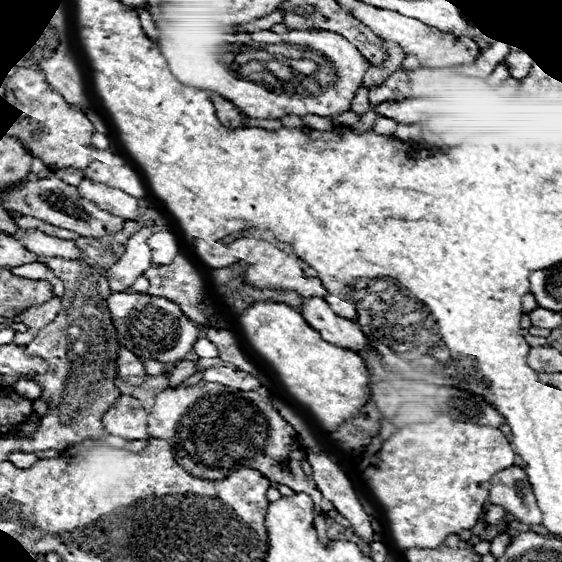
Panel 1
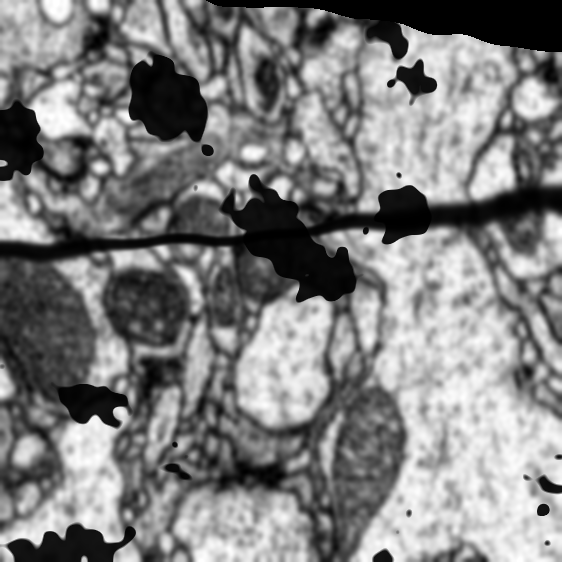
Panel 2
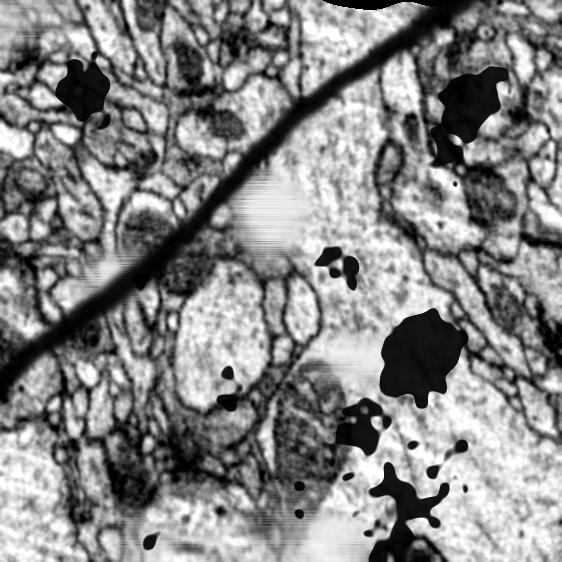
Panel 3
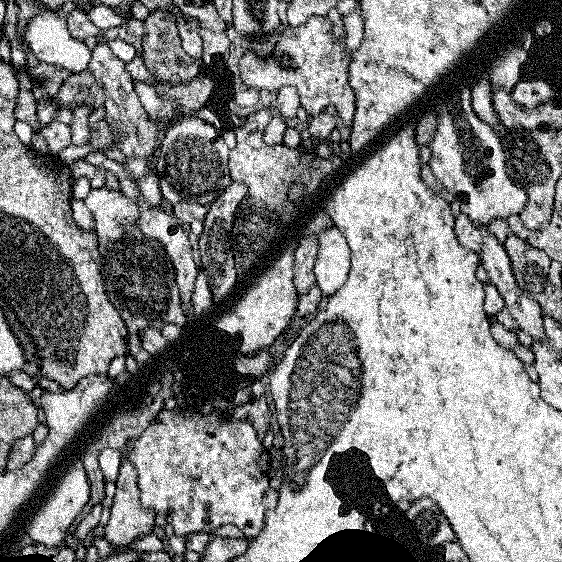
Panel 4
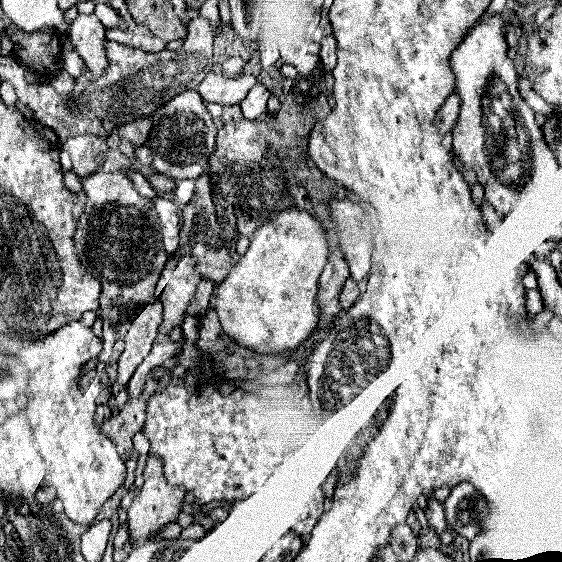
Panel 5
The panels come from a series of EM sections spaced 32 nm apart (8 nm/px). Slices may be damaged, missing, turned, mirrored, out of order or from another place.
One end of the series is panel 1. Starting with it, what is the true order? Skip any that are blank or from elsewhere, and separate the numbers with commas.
1, 5, 2, 4, 3

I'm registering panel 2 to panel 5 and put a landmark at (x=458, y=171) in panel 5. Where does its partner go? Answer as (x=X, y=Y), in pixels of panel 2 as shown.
(x=469, y=236)

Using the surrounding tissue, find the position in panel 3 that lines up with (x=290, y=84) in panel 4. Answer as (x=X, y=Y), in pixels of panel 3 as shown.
(x=235, y=146)

